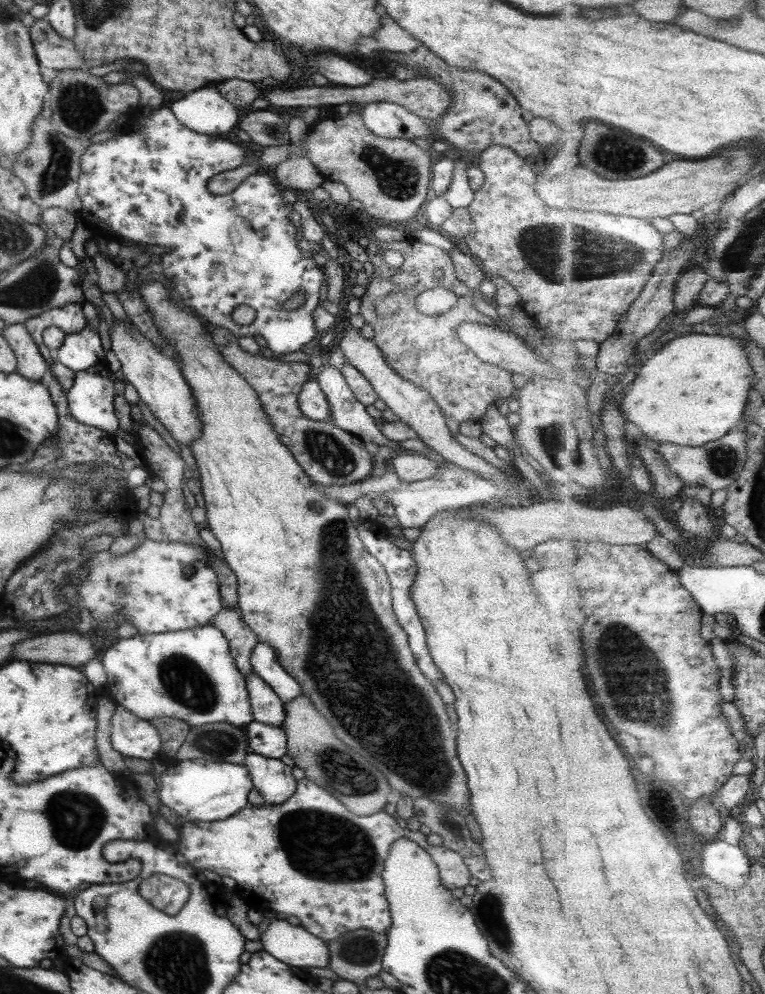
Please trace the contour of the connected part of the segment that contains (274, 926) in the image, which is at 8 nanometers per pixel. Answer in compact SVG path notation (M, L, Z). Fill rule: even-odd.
M270 917L266 929L259 934L261 948L276 958L279 962L285 963L295 968L323 968L328 964L328 947L327 943L312 934L309 934L300 925L291 925L283 917Z

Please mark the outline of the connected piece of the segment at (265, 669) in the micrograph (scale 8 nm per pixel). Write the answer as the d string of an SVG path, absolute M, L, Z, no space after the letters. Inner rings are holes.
M259 642L255 648L251 650L250 664L252 672L260 676L269 688L277 694L277 698L283 704L287 703L293 698L302 695L297 681L291 678L284 670L277 664L273 650L269 645L263 645Z

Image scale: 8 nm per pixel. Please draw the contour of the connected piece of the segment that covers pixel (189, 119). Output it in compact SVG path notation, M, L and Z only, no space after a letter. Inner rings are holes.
M215 84L186 93L168 108L185 128L199 134L225 134L239 120L237 108L217 92Z

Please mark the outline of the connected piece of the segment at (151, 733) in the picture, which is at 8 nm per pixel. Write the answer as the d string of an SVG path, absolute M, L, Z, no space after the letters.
M116 705L110 718L110 743L115 752L123 757L151 760L157 759L161 741L158 732L146 720Z

